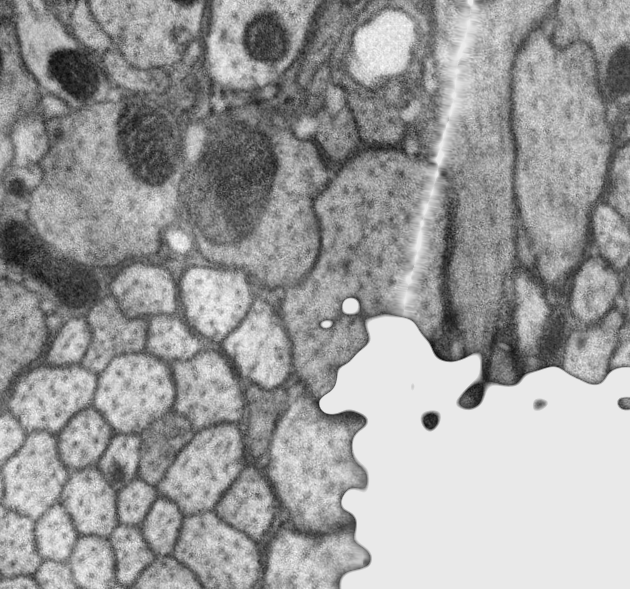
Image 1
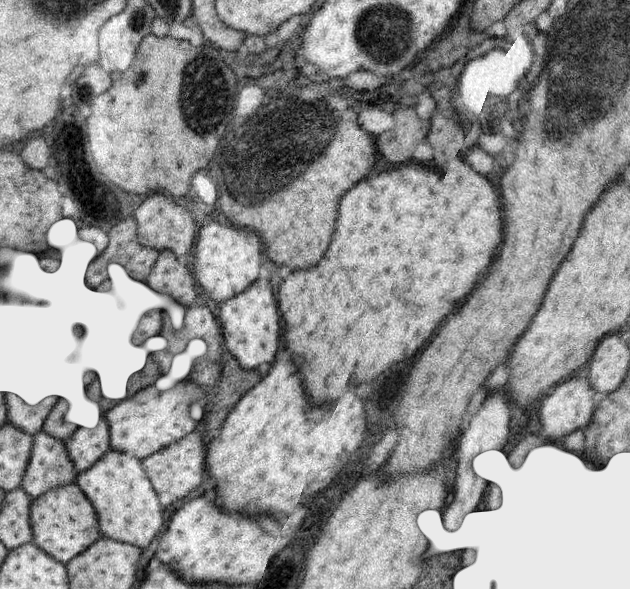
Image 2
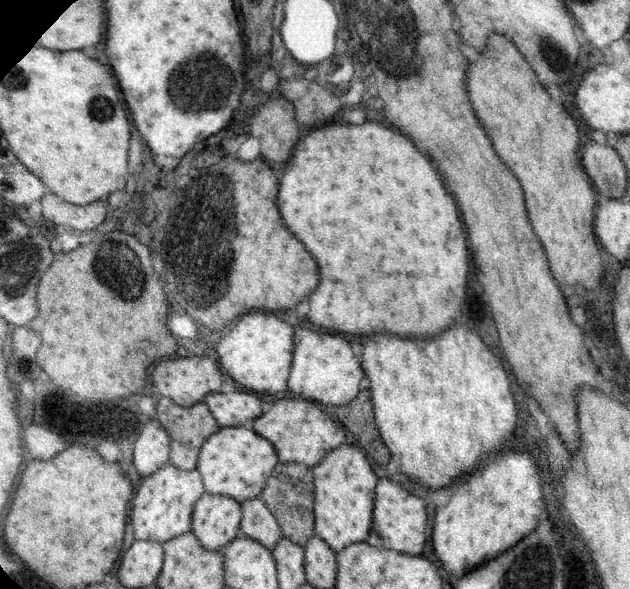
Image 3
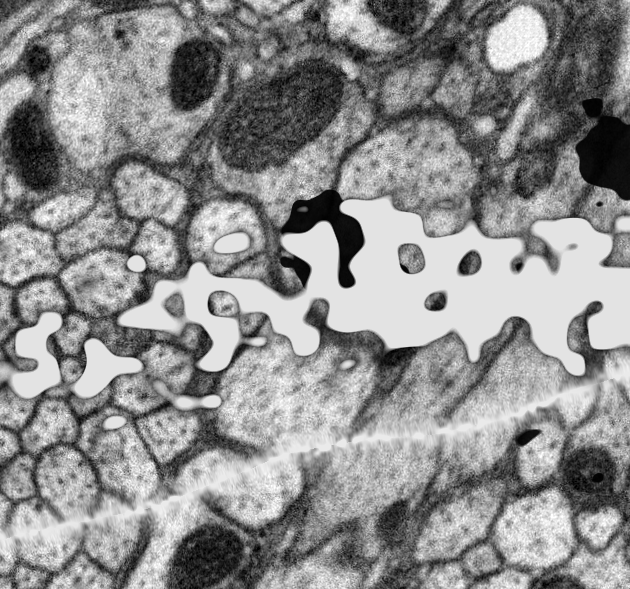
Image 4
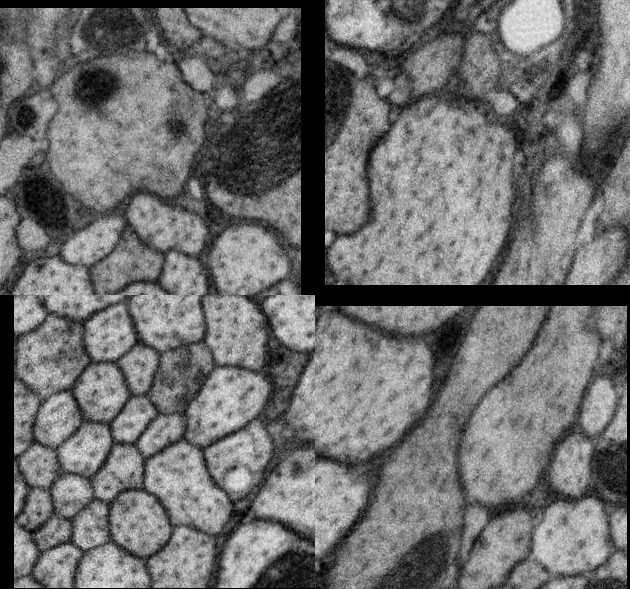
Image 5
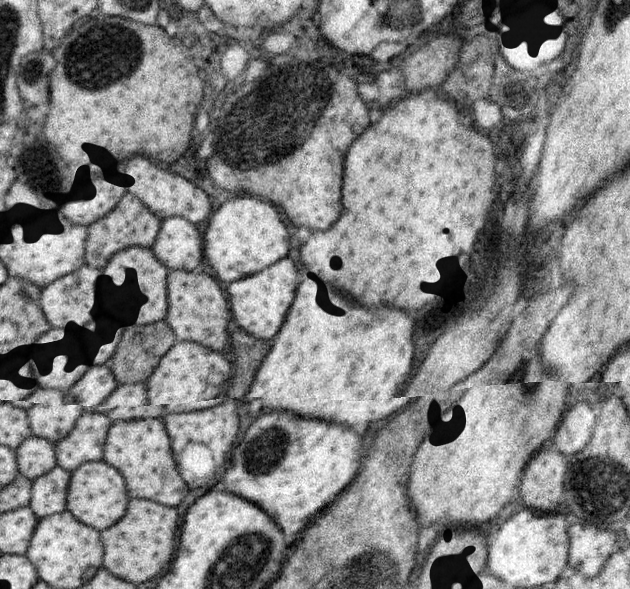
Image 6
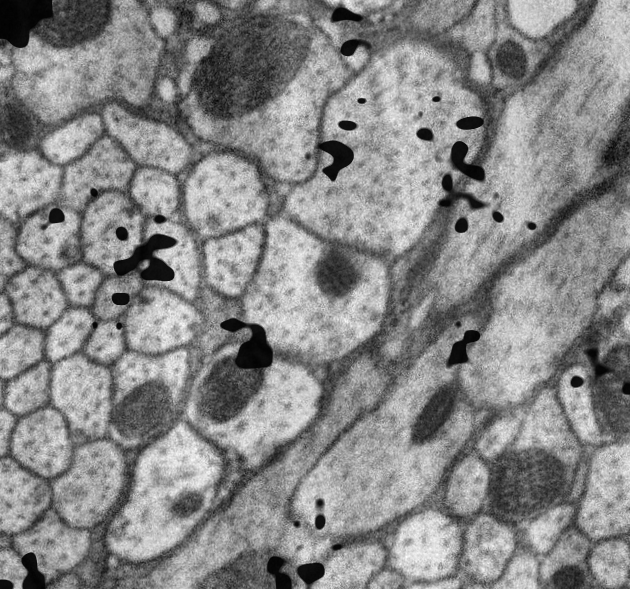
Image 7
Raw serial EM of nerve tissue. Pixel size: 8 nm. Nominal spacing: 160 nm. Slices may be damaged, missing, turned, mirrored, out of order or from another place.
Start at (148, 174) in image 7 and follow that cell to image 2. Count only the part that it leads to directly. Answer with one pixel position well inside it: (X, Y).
(172, 283)

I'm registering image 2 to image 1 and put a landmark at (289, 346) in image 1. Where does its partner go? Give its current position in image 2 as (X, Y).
(273, 338)

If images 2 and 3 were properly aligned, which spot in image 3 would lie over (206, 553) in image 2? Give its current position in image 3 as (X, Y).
(489, 553)

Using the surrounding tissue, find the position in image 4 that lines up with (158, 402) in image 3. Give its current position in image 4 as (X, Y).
(103, 194)

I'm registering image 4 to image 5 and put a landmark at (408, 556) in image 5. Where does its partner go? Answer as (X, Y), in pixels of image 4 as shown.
(350, 535)

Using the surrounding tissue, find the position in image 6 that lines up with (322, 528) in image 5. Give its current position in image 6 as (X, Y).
(295, 510)

